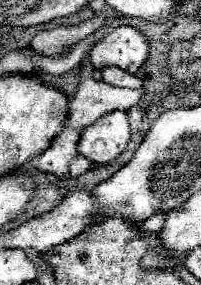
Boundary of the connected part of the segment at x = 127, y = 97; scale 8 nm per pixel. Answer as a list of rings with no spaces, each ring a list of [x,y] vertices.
[[[88,67],[82,69],[82,79],[74,99],[70,101],[70,125],[82,131],[86,125],[92,125],[98,117],[110,111],[130,111],[136,105],[146,101],[146,89],[120,89],[114,85],[98,83],[92,79]]]

